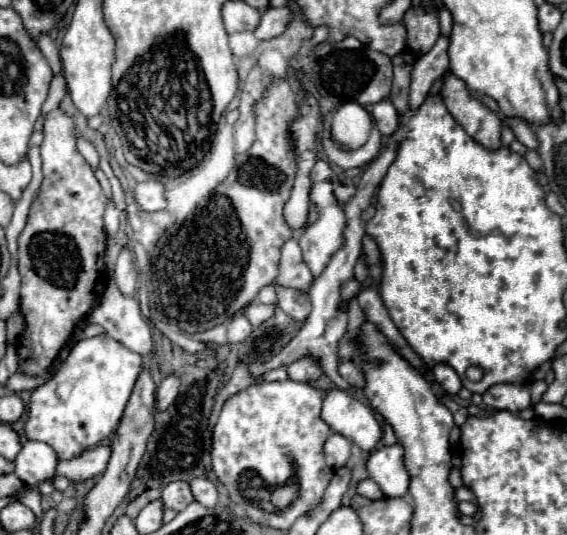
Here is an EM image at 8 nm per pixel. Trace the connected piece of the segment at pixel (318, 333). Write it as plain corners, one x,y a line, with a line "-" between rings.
397,131
397,133
393,135
393,141
385,147
385,151
363,171
363,175
361,175
363,183
359,181
357,193
347,201
345,207
347,207
349,227
345,227
345,247
341,247
341,251
337,251
337,255
333,255
333,259
329,261
329,265
325,267
325,271
313,279
313,283
311,283
311,287
309,287
309,299
311,299
313,309
311,309
311,315
307,317
305,325
303,325
301,331
285,345
285,349
283,349
277,357
273,357
273,359
267,361
267,363
253,363
253,365
249,365
249,371
251,371
253,375
261,375
261,373
265,373
265,371
269,371
269,369
273,369
273,367
279,367
279,365
289,365
289,363
293,363
293,361
297,361
297,359
301,359
301,357
305,357
305,355
309,353
309,355
315,355
315,357
319,359
321,367
325,369
325,375
327,375
339,389
349,389
349,383
347,383
347,381
339,375
339,371
337,371
337,343
339,343
339,339
343,337
343,333
347,331
347,313
339,311
339,287
341,287
341,283
345,283
347,279
351,279
353,267
355,267
355,263
357,263
357,259
359,259
359,255
361,255
361,251
363,251
363,249
361,249
361,237
365,235
365,221
361,219
361,215
363,215
365,207
371,203
371,195
375,193
377,185
381,183
381,179
383,179
385,173
387,173
389,163
391,163
393,157
395,157
395,143
397,143
399,137
401,137
401,131

